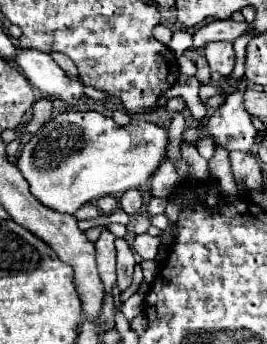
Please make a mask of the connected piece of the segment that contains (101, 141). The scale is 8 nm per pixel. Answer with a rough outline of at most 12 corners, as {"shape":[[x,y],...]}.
{"shape":[[62,112],[22,148],[62,214],[146,186],[168,130]]}

